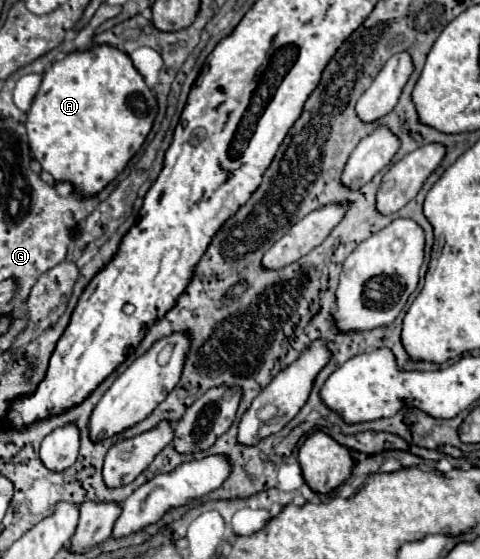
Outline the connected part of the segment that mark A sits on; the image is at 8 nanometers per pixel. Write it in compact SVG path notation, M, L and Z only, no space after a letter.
M96 45L86 51L68 53L46 69L40 91L30 107L26 133L34 159L40 161L42 169L48 171L58 183L70 181L84 197L102 191L116 175L126 167L134 153L142 147L146 135L152 129L158 103L144 83L144 77L134 69L130 57L110 45Z

